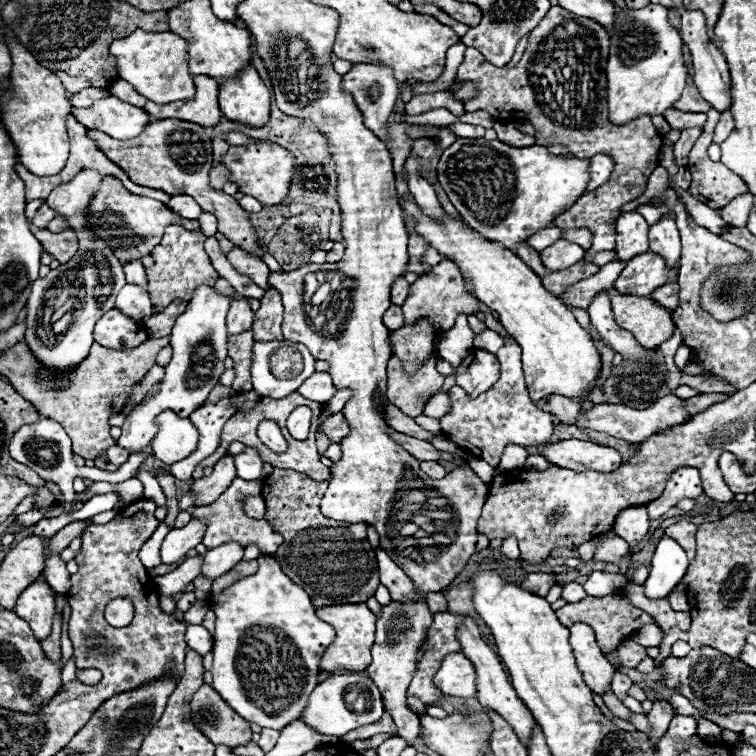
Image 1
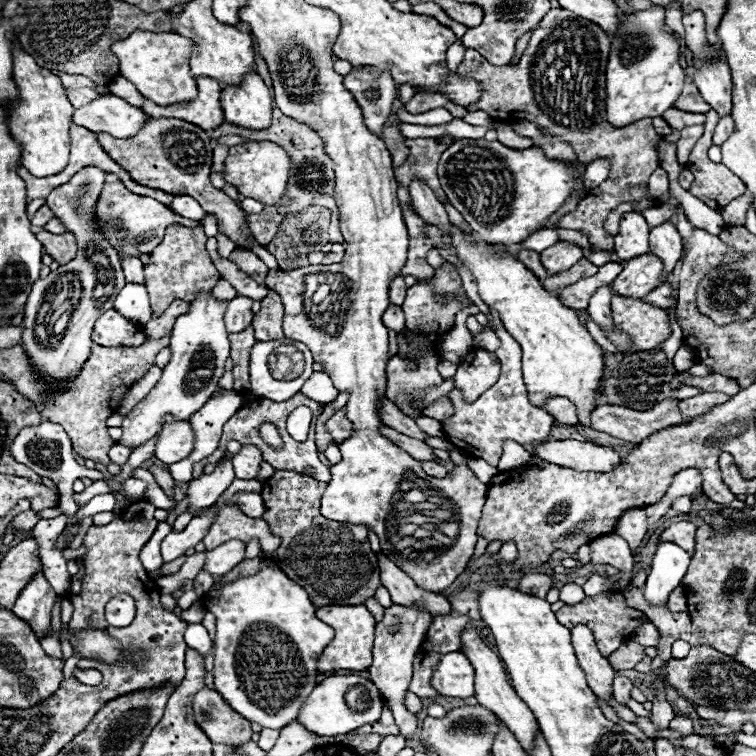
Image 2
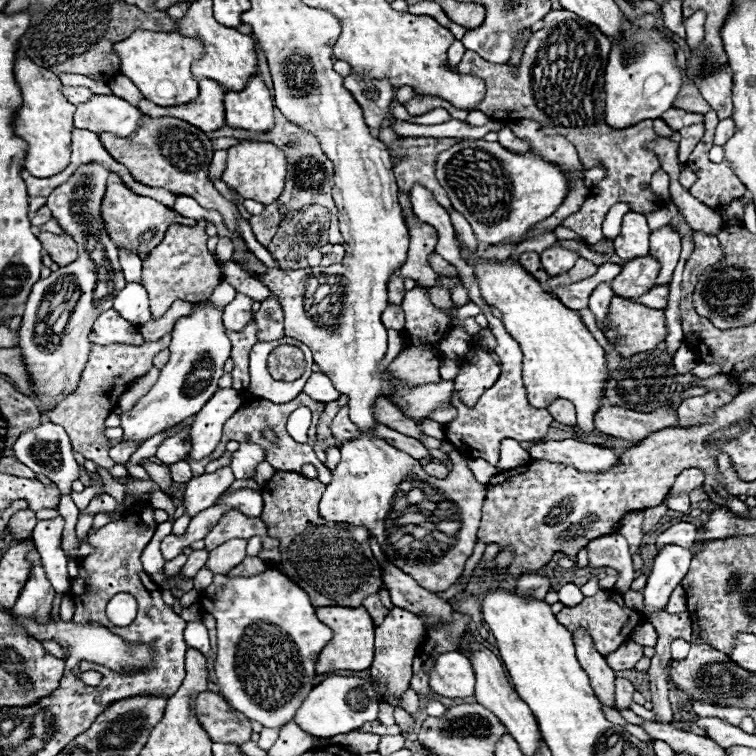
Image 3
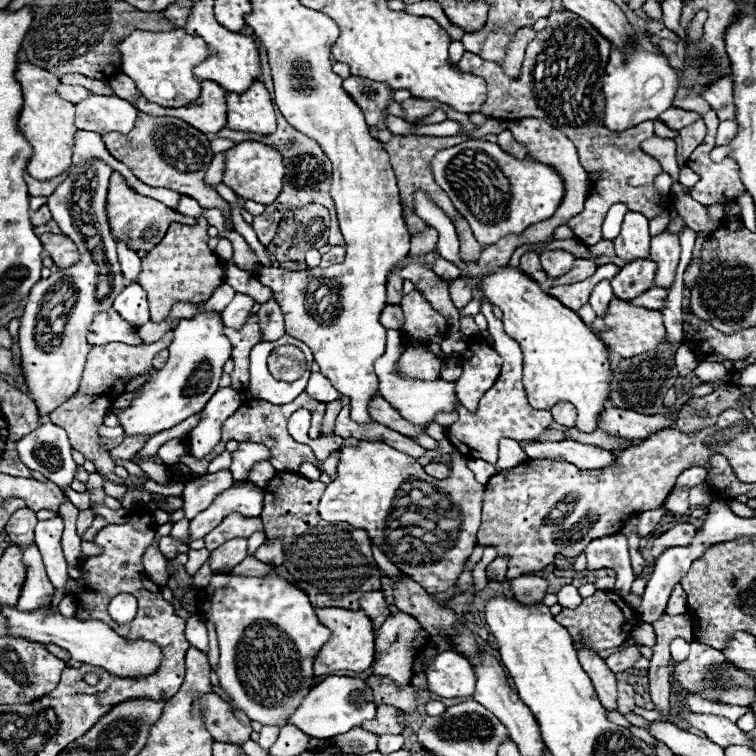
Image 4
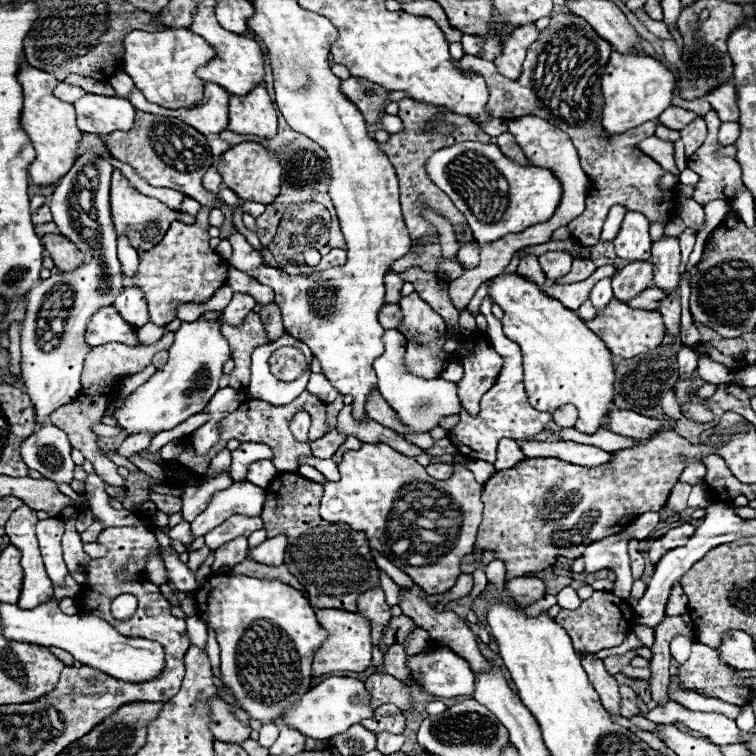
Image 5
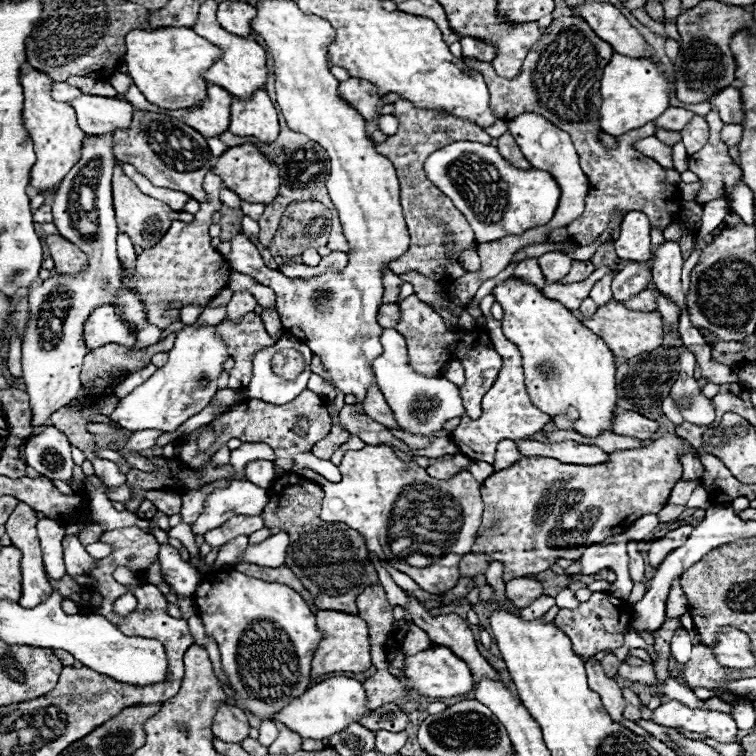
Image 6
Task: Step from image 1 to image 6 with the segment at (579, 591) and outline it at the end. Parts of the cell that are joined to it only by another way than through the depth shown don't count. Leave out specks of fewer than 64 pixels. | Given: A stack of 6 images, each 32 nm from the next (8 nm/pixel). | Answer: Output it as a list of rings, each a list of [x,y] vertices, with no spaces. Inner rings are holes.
[[[564,588],[558,596],[556,596],[556,606],[560,606],[560,608],[570,608],[570,610],[574,610],[574,608],[578,608],[578,600],[576,600],[576,596],[574,596],[574,592],[570,590],[570,588]]]

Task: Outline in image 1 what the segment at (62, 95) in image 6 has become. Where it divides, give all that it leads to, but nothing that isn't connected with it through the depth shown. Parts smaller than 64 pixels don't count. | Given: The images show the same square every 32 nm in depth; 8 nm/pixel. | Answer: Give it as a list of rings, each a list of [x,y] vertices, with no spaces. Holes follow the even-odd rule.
[[[84,88],[76,94],[72,94],[70,102],[76,108],[84,108],[84,106],[92,106],[92,102],[98,102],[100,98],[108,98],[108,96],[110,96],[110,92],[104,88]]]

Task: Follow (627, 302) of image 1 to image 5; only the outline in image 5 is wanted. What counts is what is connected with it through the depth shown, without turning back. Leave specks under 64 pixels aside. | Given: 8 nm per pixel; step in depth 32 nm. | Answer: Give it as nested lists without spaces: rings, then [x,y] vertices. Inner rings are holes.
[[[616,298],[600,314],[596,314],[596,318],[592,322],[588,322],[586,326],[590,330],[594,330],[594,334],[598,334],[606,342],[606,346],[610,348],[612,354],[618,354],[622,358],[634,358],[642,352],[654,350],[662,344],[662,338],[664,338],[664,324],[662,324],[660,312],[632,308]]]

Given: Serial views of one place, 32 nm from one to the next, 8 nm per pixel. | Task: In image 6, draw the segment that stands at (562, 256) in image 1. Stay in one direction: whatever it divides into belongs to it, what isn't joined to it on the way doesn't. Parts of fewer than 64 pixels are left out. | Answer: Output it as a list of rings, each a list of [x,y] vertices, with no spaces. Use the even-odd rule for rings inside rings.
[[[546,252],[538,258],[540,268],[546,276],[548,282],[558,282],[560,278],[564,278],[564,274],[568,274],[572,258],[566,256],[564,252]]]

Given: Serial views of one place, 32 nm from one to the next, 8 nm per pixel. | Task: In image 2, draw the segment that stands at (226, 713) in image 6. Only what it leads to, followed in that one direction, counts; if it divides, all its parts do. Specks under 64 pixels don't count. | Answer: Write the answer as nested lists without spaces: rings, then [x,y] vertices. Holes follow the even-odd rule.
[[[204,686],[192,700],[196,724],[214,744],[242,746],[250,742],[250,722],[236,714],[216,690]]]

